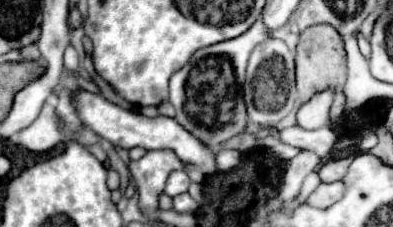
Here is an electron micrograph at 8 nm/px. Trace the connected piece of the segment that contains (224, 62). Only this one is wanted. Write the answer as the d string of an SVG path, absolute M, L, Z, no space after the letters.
M262 17L256 19L256 23L242 35L208 45L204 49L198 49L190 61L172 75L170 79L170 103L176 109L176 121L188 129L196 139L202 141L206 147L216 147L230 137L240 137L238 151L250 151L254 147L262 145L262 137L248 133L248 115L244 105L244 73L246 63L252 53L252 49L270 37L268 27L262 23Z

